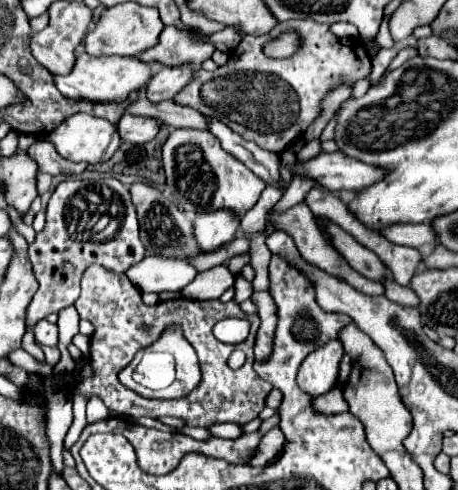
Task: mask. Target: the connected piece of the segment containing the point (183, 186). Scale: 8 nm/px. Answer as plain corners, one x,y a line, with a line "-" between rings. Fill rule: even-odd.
175,129
169,135
163,145
163,169
175,201
185,211
231,209
235,213
245,213
257,203
265,189
265,181
259,181
251,169
223,151
217,137
211,137
209,131
201,129

